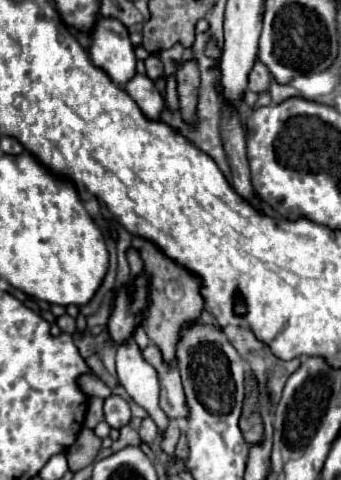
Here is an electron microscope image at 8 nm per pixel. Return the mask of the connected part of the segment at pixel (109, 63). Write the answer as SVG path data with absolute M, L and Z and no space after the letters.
M99 16L91 28L89 56L113 82L127 82L135 74L135 54L129 30L115 18Z

